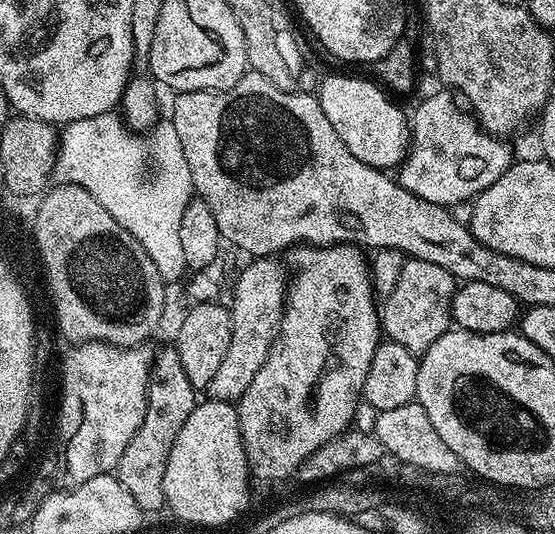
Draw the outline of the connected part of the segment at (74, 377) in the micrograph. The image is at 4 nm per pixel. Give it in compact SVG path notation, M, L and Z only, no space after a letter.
M97 340L69 348L72 349L64 360L64 377L60 380L59 456L54 479L64 490L82 486L82 482L90 482L90 478L107 476L115 469L118 458L122 458L126 446L130 446L130 438L134 438L134 434L138 434L138 426L142 426L148 401L148 375L154 355L153 349L148 349L148 346L115 348L113 344Z

